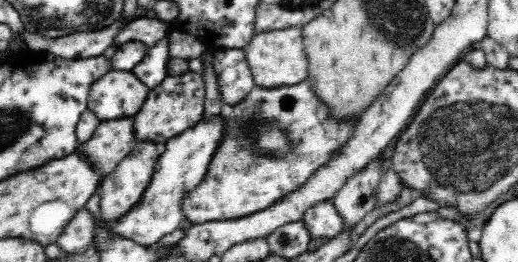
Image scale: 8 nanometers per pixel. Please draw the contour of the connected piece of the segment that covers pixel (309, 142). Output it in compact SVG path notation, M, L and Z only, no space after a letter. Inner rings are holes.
M308 79L271 90L256 85L240 104L225 104L221 114L228 119L228 133L217 147L217 155L213 156L203 182L182 197L182 218L192 226L252 215L296 191L329 161L356 125L356 121L349 125L330 121ZM269 123L275 124L275 128L287 136L287 153L263 153L258 147L257 129Z

